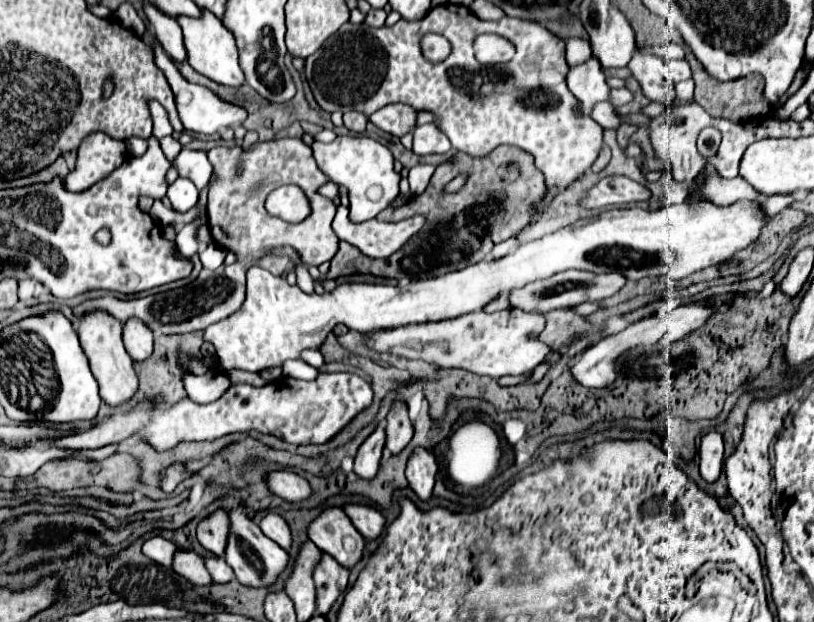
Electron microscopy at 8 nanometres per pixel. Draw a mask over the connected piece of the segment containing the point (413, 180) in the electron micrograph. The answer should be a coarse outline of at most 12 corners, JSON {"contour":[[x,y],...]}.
{"contour":[[416,164],[410,168],[408,182],[412,194],[422,194],[434,164]]}

